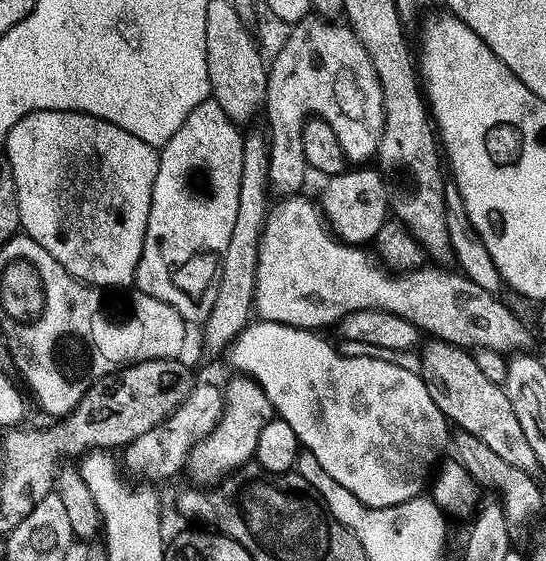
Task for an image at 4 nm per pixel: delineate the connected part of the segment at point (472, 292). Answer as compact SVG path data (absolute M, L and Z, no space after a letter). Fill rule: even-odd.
M294 194L277 201L265 216L265 228L257 250L257 273L253 290L253 307L256 315L263 320L279 322L296 328L310 330L324 329L324 324L336 325L347 314L355 310L379 308L391 314L407 318L422 333L446 340L466 350L486 348L502 354L514 350L525 350L529 344L529 328L504 304L500 295L475 286L460 271L448 272L445 268L418 266L412 270L401 270L390 274L379 263L372 251L356 244L347 244L337 239L327 227L327 221L318 205L313 204L305 194Z

